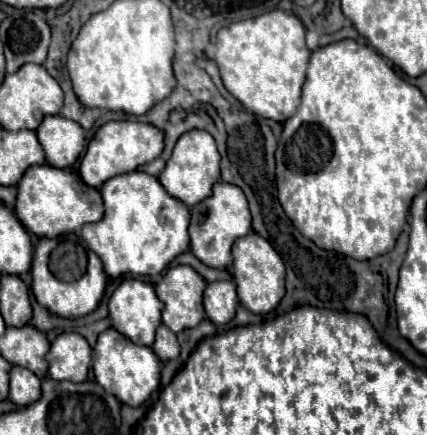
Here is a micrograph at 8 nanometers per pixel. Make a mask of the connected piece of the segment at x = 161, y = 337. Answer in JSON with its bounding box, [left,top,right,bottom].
[152,324,180,362]

